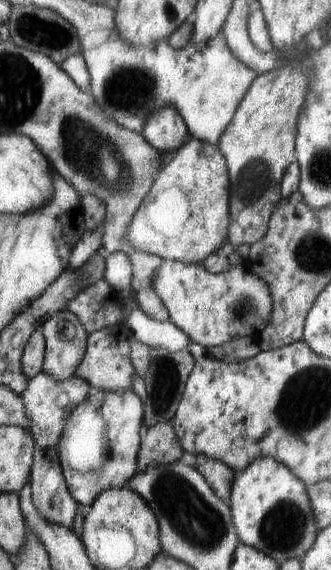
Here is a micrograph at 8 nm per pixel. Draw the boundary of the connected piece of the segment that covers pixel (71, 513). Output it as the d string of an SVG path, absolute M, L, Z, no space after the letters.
M36 448L30 474L31 496L37 512L53 524L73 530L79 513L63 477L56 449Z

